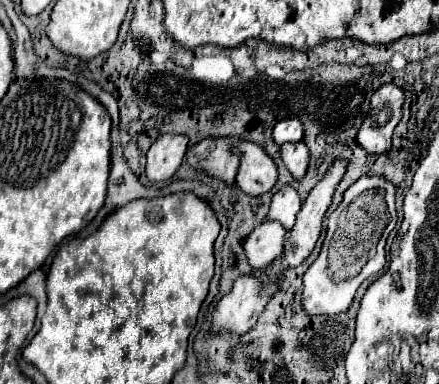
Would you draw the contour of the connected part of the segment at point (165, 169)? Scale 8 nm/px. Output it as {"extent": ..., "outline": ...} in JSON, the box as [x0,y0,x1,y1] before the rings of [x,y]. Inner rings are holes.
{"extent":[145,135,189,181],"outline":[[[163,135],[159,137],[147,151],[147,165],[145,173],[149,181],[165,181],[175,175],[179,169],[189,139],[185,135]]]}

